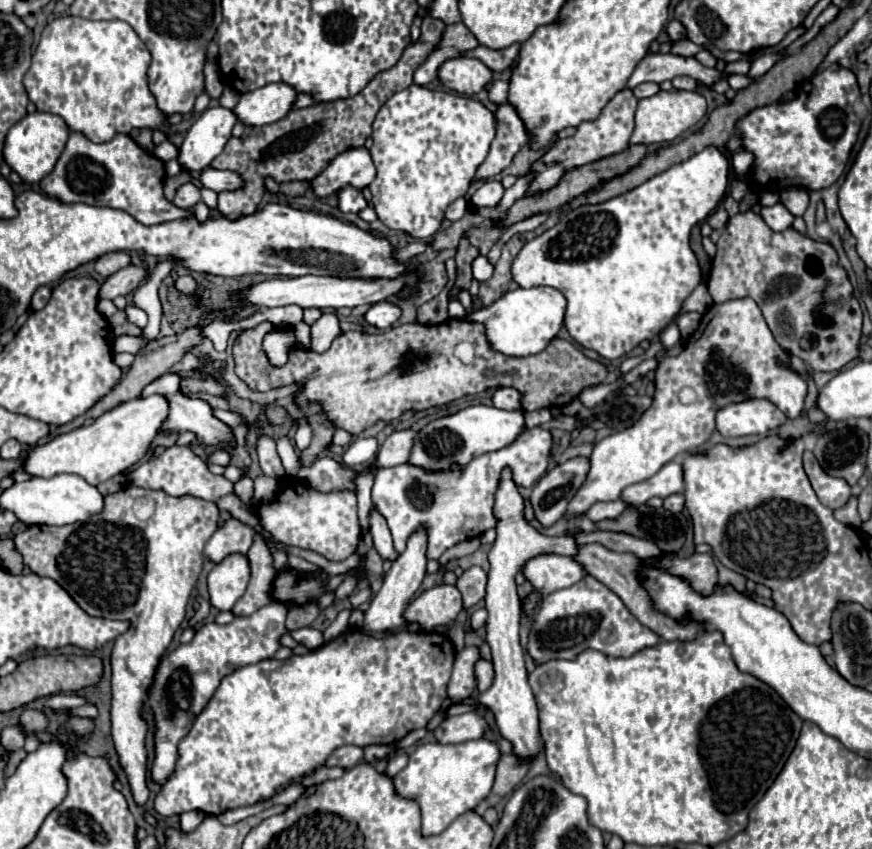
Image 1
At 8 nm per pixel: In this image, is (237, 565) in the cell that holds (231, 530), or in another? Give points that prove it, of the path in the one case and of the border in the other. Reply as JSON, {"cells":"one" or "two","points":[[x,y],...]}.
{"cells":"two","points":[[215,564],[220,563],[222,559],[225,559],[228,555],[231,555],[232,553],[243,553],[244,555],[247,555]]}

